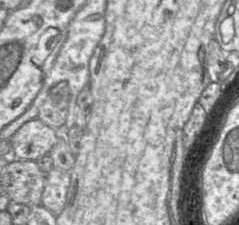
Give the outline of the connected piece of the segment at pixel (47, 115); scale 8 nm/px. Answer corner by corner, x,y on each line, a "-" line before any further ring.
67,82
57,83
50,90
39,109
37,119
55,130
63,130
70,102
70,88

